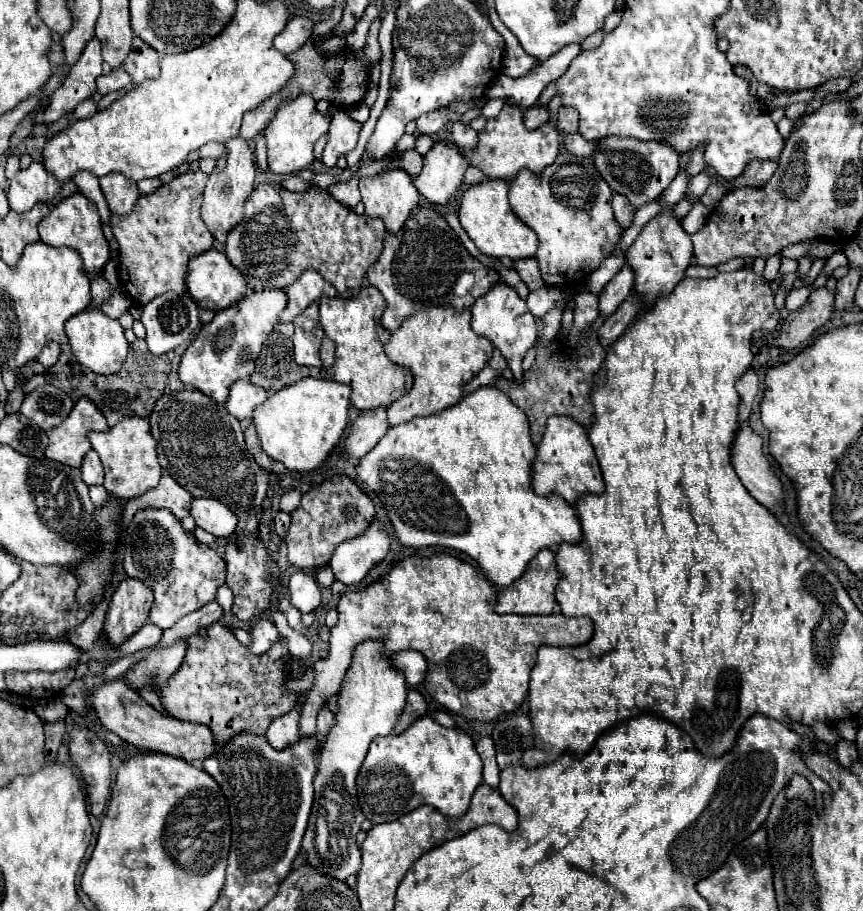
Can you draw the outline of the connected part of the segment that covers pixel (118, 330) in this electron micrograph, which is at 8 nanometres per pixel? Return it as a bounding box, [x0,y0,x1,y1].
[66,309,130,375]

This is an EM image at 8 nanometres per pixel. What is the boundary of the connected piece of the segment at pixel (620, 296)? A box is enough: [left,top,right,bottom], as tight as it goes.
[598,265,634,317]

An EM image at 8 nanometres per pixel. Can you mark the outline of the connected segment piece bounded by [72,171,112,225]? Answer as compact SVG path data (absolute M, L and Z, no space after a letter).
M80 171L80 173L76 173L76 177L74 177L72 181L78 185L80 193L84 193L86 197L90 197L90 199L96 203L98 213L100 213L100 217L102 217L102 223L110 225L110 215L112 215L112 213L110 213L110 209L108 209L108 203L106 203L104 195L102 195L100 185L98 185L98 177L94 177L94 175L88 173L88 171Z

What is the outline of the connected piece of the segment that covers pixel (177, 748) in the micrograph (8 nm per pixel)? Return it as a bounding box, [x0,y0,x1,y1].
[90,681,216,767]

